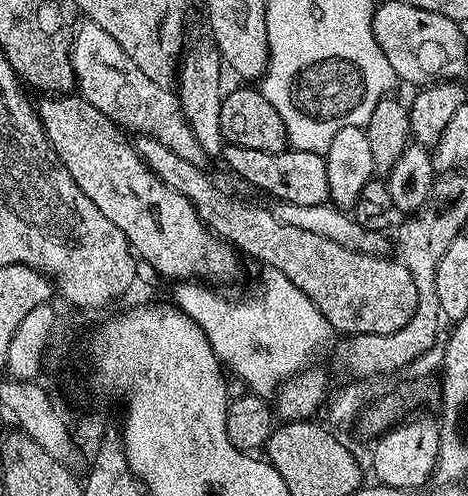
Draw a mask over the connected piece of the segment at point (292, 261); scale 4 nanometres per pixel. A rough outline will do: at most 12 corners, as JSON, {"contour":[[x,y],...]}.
{"contour":[[158,139],[133,145],[239,252],[346,337],[412,321],[397,258],[352,252],[225,195]]}

